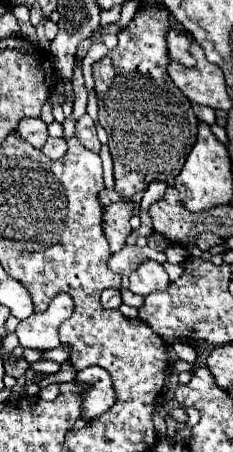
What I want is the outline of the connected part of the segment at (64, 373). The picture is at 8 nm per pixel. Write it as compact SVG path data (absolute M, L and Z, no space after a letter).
M70 360L65 361L61 369L55 374L49 374L39 381L39 387L45 388L52 383L65 383L75 379L77 374L76 369L72 366Z

